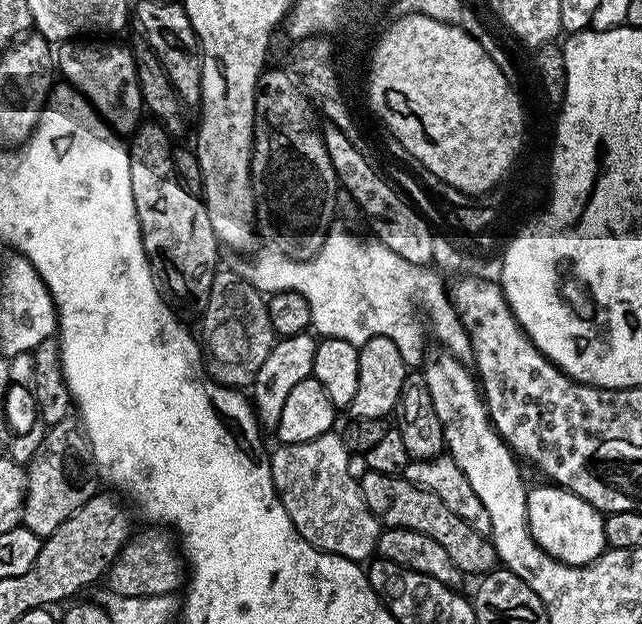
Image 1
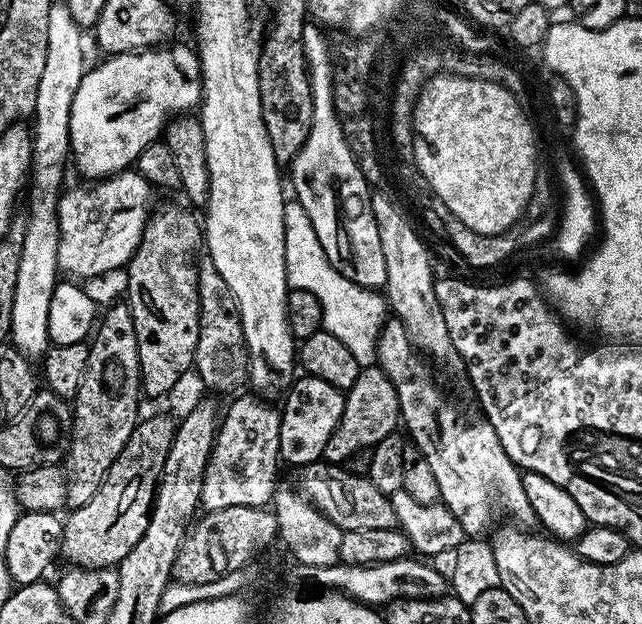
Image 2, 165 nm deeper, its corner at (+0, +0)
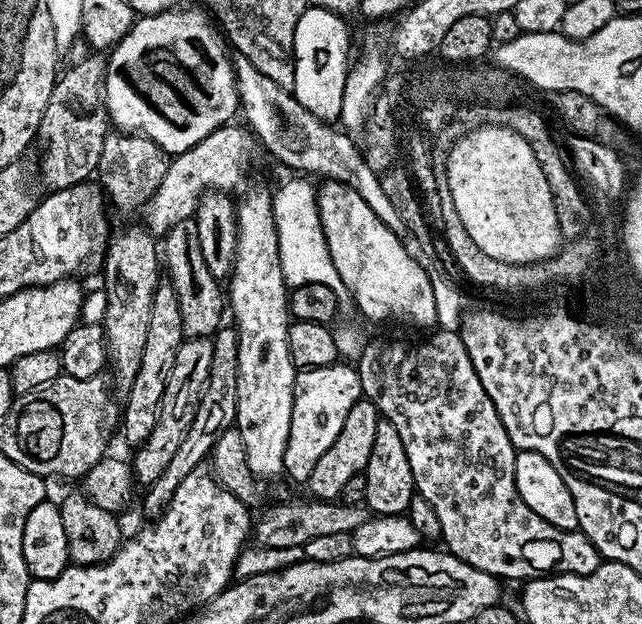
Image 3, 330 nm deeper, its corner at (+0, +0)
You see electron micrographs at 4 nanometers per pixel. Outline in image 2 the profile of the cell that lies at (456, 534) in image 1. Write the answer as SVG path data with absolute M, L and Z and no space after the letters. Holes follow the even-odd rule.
M317 462L305 464L294 481L300 495L316 507L326 518L330 518L342 531L350 530L386 530L397 527L392 497L387 492L378 490L374 482L367 475L356 472L347 472L347 467Z

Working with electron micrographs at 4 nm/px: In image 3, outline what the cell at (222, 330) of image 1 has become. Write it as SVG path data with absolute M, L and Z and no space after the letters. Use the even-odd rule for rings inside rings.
M195 219L178 222L170 231L163 233L162 264L178 298L185 337L208 338L219 332L222 327L220 319L226 316L226 292L221 281L210 274L210 270L206 270L206 258L202 258L202 246L198 246L198 226Z

